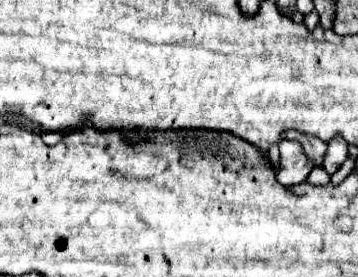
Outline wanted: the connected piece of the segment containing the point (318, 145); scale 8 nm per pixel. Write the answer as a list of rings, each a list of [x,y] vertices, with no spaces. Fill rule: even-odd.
[[[286,131],[284,133],[286,139],[294,139],[294,141],[300,141],[300,145],[304,147],[306,155],[310,157],[310,161],[320,167],[322,161],[324,161],[324,155],[326,155],[326,145],[316,139],[316,137],[310,137],[310,135],[304,135],[304,133],[298,133],[298,131]]]

